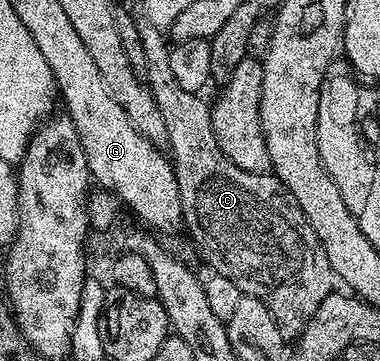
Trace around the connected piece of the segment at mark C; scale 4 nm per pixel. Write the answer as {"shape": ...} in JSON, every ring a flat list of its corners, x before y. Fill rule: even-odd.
{"shape":[[148,22,139,24,139,37,144,47,146,55,147,73,145,82,152,92,152,98,156,100,156,106,162,111,162,119,166,123,166,142,167,148,172,148,170,151,170,160,176,171,178,179,178,195,182,203,182,225,183,228,188,228,190,236,196,240,200,247,201,253,204,255,205,261,208,263,211,272,218,276,225,276,230,279,246,297,257,297,262,303,266,303,266,307,270,311,270,315,274,315,274,319,278,323,278,331,282,331,285,342,295,342,296,338,306,327,306,323,314,315,314,311,318,311,318,303,322,303,322,299,326,299,326,295,334,292,334,274,330,267,330,259,326,259,326,251,322,247,322,243,318,239,318,235,314,235,314,227,310,227,310,223,306,219,306,215,302,211,302,207,298,207,298,203,294,199,294,195,290,195,290,191,280,182,275,173,269,171,266,173,255,173,254,171,242,171,242,167,238,167,234,163,230,163,230,159,226,159,226,155,222,155,222,151,218,147,218,139,214,139,214,127,212,126,212,107,206,100,203,101,203,96,200,93,191,93,186,91,186,87,181,87,178,81,174,79,174,73,170,69,169,63,169,44,163,30,155,28]]}

